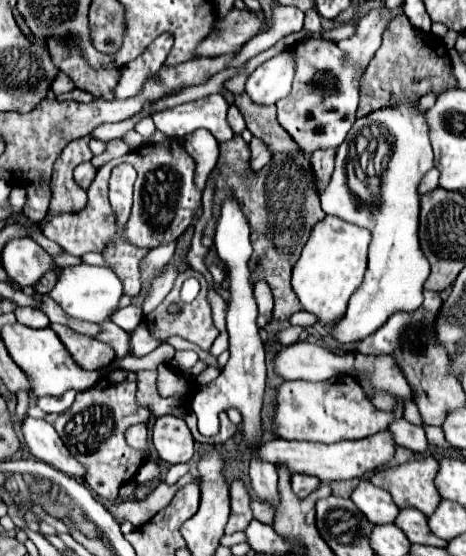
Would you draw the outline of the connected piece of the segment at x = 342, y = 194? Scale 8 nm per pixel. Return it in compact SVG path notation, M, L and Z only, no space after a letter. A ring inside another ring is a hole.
M397 103L395 107L385 107L373 111L365 119L357 119L355 127L349 131L345 143L337 149L335 171L321 193L321 207L327 215L341 217L357 227L365 227L371 233L369 247L369 265L365 271L365 279L361 289L357 289L351 299L347 313L333 325L331 337L341 343L357 343L377 331L389 315L397 311L415 311L423 303L423 283L429 277L429 261L425 259L419 247L419 191L417 185L423 179L425 171L433 167L433 151L429 143L429 127L425 123L423 113L417 107L407 103ZM377 123L389 131L393 137L393 153L389 159L389 167L381 177L381 203L377 207L361 207L359 199L347 187L347 153L349 143L361 133L365 125Z

